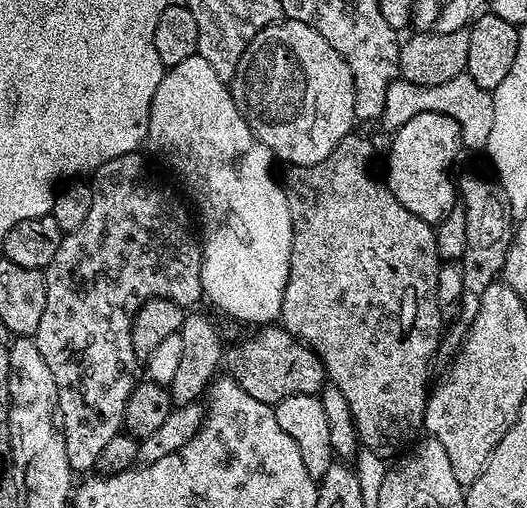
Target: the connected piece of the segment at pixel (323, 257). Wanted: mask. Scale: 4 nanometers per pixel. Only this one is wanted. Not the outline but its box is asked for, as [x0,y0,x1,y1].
[280,132,444,460]

